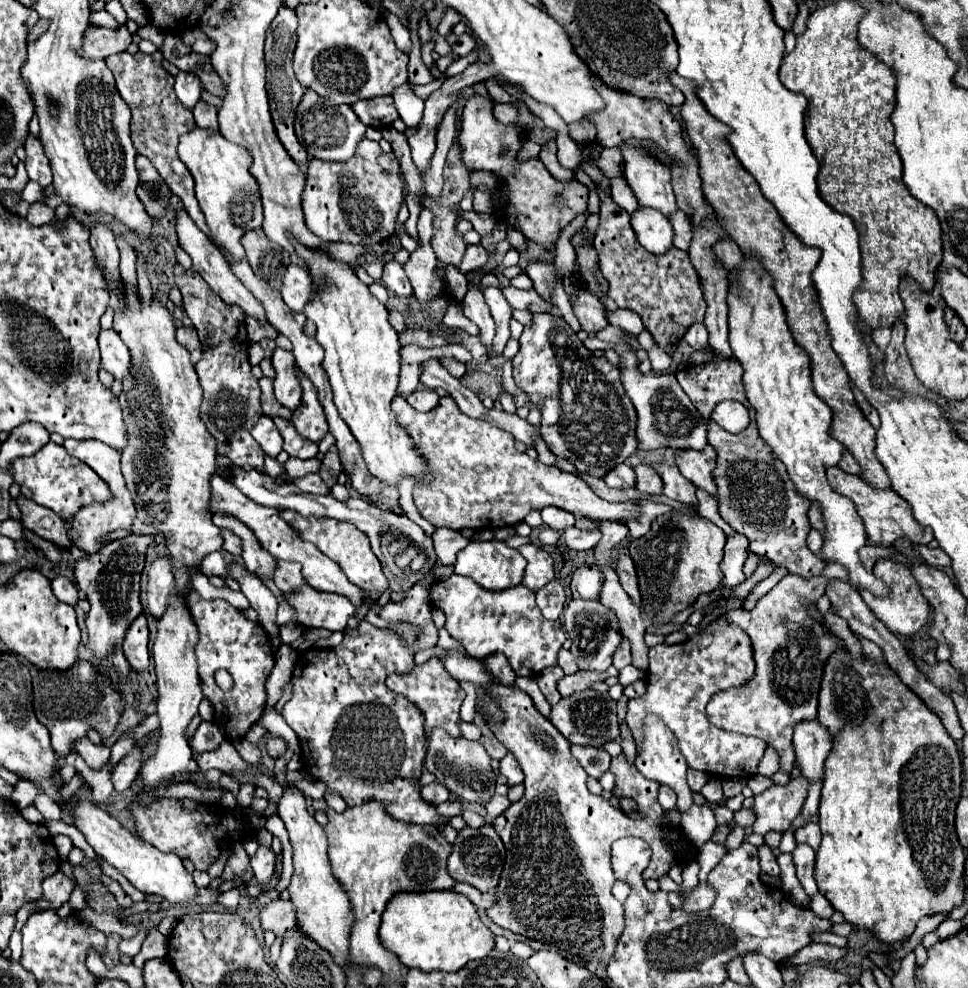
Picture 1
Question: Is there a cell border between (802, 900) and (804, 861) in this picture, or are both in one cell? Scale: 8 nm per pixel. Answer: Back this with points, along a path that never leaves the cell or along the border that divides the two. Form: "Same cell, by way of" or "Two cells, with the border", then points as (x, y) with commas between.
Two cells, with the border (791, 853), (792, 861), (795, 865), (796, 875), (798, 876), (798, 879), (800, 880), (800, 883), (802, 884), (804, 891), (811, 898)

